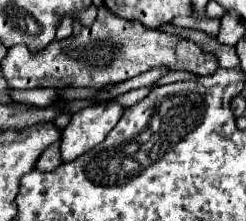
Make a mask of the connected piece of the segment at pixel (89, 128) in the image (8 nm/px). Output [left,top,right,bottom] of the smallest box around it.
[61,101,123,163]

